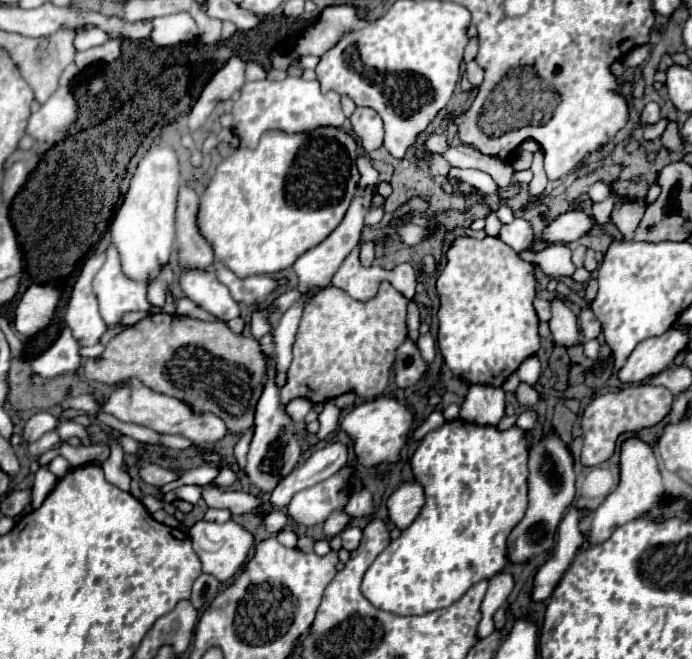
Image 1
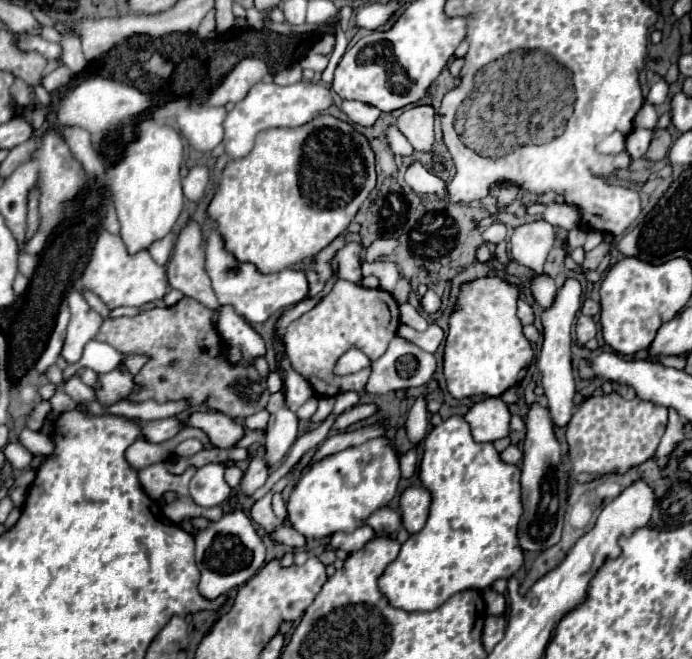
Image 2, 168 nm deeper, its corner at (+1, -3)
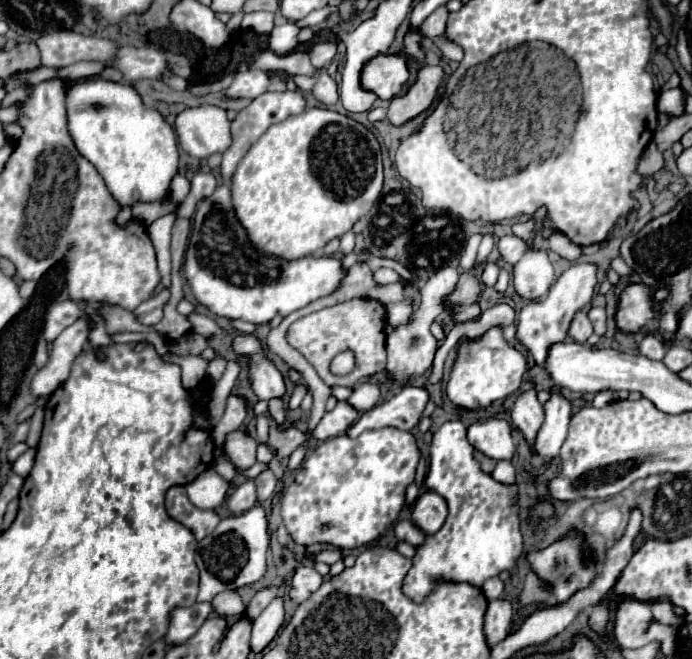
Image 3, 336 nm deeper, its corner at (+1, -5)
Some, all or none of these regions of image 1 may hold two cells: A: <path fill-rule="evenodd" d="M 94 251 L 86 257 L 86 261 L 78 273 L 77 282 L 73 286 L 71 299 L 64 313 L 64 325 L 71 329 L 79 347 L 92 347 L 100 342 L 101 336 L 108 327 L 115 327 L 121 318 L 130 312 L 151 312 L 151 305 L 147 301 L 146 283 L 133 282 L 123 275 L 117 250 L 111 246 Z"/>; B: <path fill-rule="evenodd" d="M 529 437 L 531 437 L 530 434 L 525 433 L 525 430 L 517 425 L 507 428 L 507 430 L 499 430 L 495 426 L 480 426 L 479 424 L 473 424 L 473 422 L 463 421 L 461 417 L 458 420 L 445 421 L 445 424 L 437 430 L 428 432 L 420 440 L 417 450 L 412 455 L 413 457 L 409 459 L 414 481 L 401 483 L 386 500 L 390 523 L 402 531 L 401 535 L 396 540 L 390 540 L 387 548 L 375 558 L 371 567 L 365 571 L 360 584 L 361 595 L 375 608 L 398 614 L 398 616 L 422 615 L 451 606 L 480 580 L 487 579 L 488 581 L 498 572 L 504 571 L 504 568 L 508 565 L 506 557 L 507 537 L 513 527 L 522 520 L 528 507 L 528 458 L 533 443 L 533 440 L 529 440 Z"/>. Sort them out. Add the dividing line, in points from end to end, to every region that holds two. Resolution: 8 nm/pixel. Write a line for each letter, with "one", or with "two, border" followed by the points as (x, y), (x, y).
A: two, border (107, 248), (106, 257), (91, 282), (99, 315), (107, 327)
B: two, border (414, 481), (422, 487), (424, 502), (414, 520), (401, 530)

